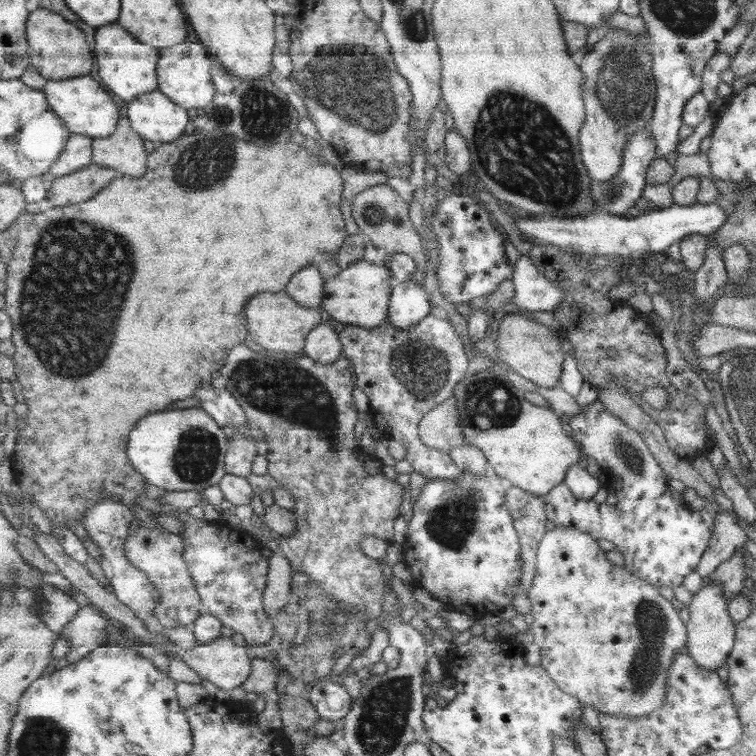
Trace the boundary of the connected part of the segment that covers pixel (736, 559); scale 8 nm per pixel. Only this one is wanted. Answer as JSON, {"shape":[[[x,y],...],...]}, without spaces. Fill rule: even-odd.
{"shape":[[[736,550],[730,560],[718,565],[718,569],[711,577],[703,578],[702,585],[704,587],[709,586],[711,583],[719,585],[719,588],[724,590],[724,600],[728,602],[742,592],[744,579],[746,578],[744,565],[746,565],[744,556],[740,554],[740,550]]]}

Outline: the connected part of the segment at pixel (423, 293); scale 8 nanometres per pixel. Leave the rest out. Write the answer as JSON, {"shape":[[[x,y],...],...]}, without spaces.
{"shape":[[[413,279],[398,283],[393,290],[391,316],[387,322],[398,329],[408,330],[428,318],[433,307],[424,285]]]}

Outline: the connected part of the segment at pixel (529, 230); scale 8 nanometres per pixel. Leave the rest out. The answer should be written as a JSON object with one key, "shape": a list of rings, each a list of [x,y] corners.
{"shape":[[[695,203],[690,206],[672,204],[669,207],[652,207],[646,213],[632,216],[613,215],[608,211],[594,210],[578,216],[578,218],[550,218],[550,220],[530,220],[530,218],[514,218],[516,228],[522,232],[524,238],[534,245],[558,247],[566,252],[574,250],[585,255],[598,254],[600,256],[619,255],[631,261],[646,252],[667,252],[678,240],[692,234],[710,237],[721,228],[728,219],[726,211],[718,203]]]}

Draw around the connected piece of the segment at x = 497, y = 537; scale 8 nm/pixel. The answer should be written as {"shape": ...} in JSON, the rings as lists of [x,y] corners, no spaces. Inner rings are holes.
{"shape":[[[490,466],[486,469],[483,476],[465,472],[457,480],[432,480],[427,479],[427,484],[423,487],[422,493],[414,506],[414,516],[409,522],[409,533],[404,542],[405,558],[404,562],[413,573],[414,581],[418,584],[418,588],[428,590],[436,599],[444,604],[451,604],[456,610],[464,614],[473,615],[476,618],[486,616],[486,614],[498,615],[505,606],[512,604],[518,592],[520,592],[520,568],[522,568],[522,560],[520,560],[520,546],[518,546],[518,536],[516,530],[512,526],[512,516],[508,511],[506,504],[506,488],[500,482],[500,476],[496,474]]]}

